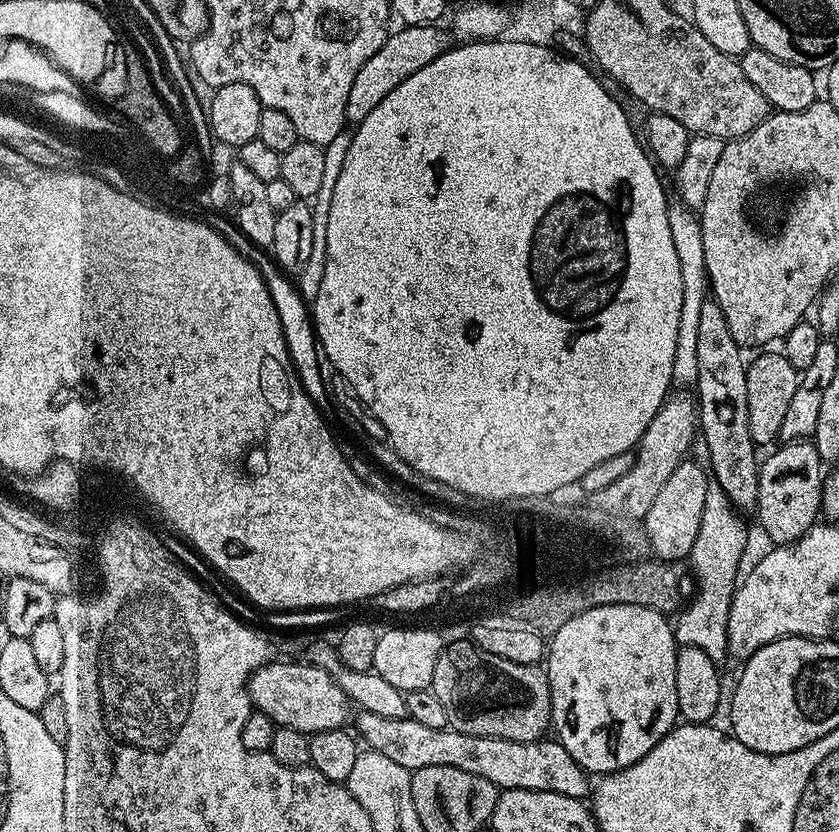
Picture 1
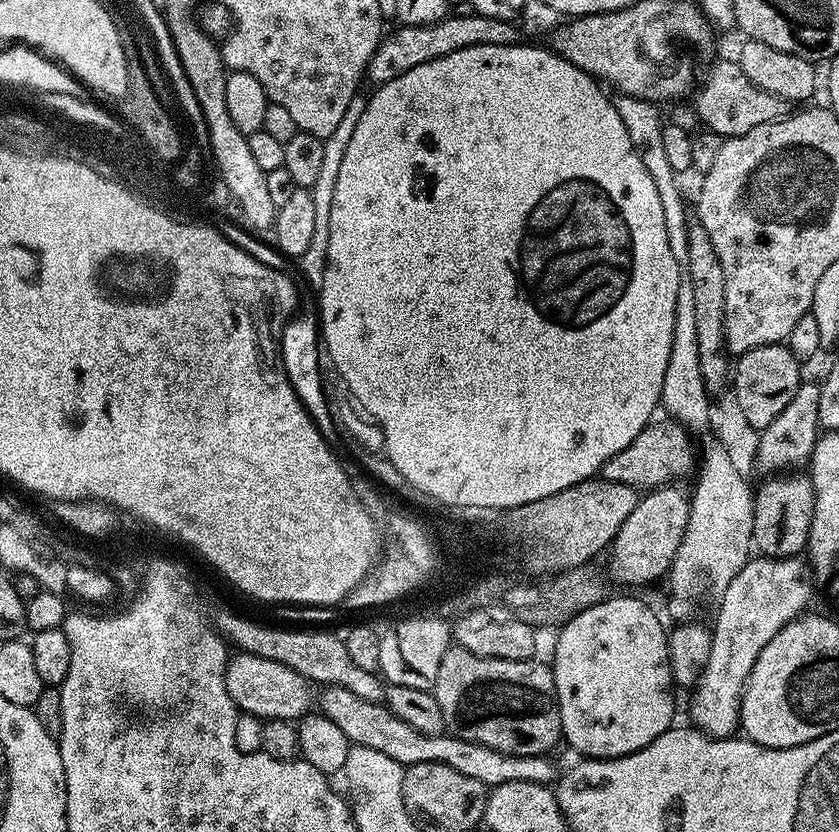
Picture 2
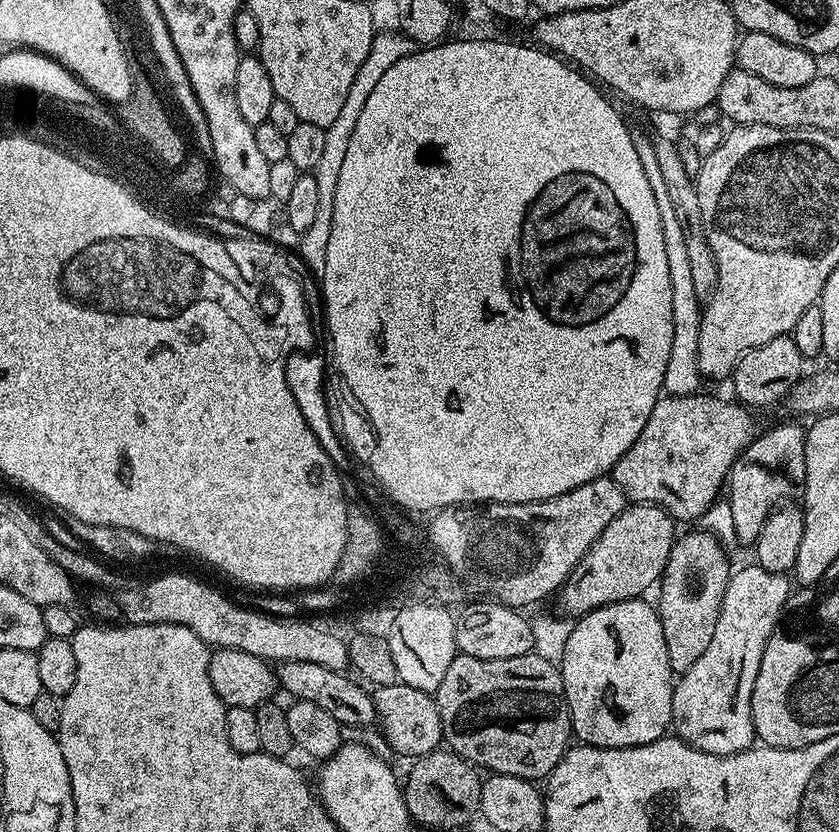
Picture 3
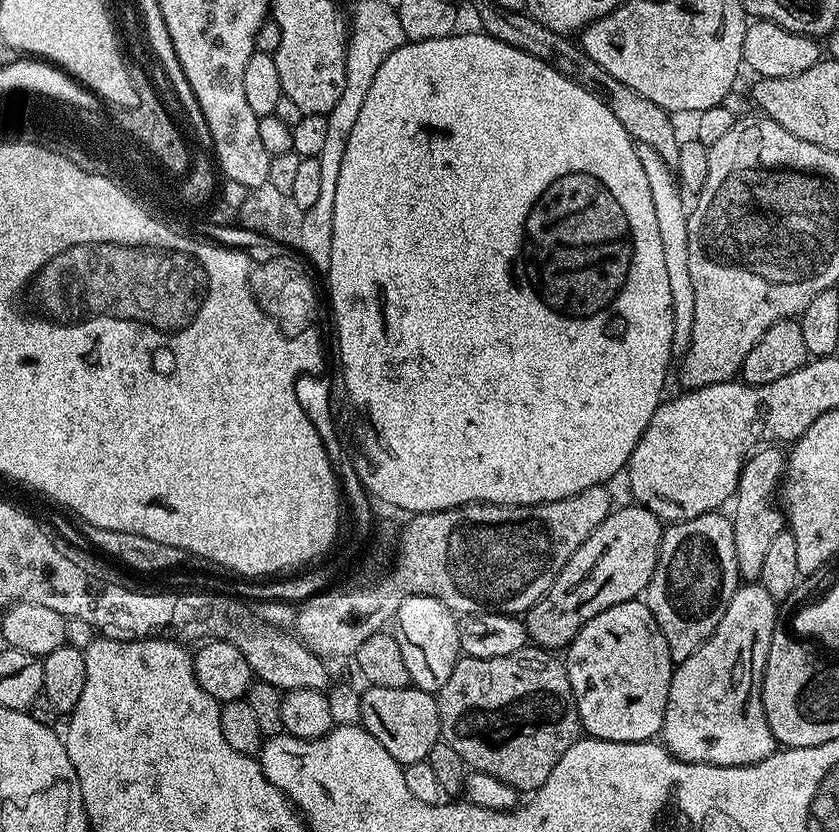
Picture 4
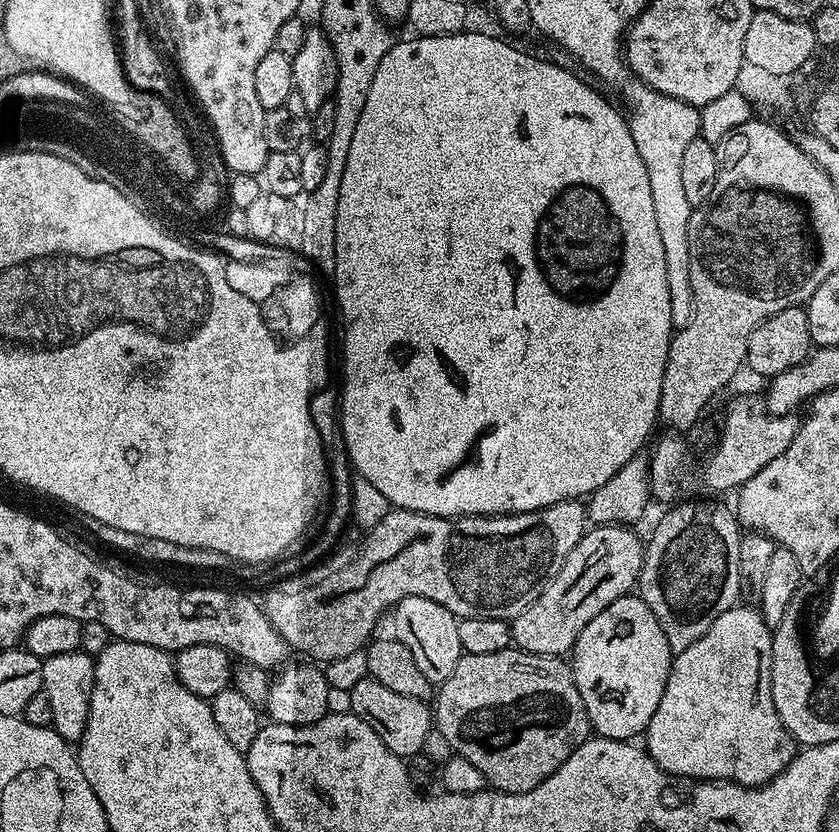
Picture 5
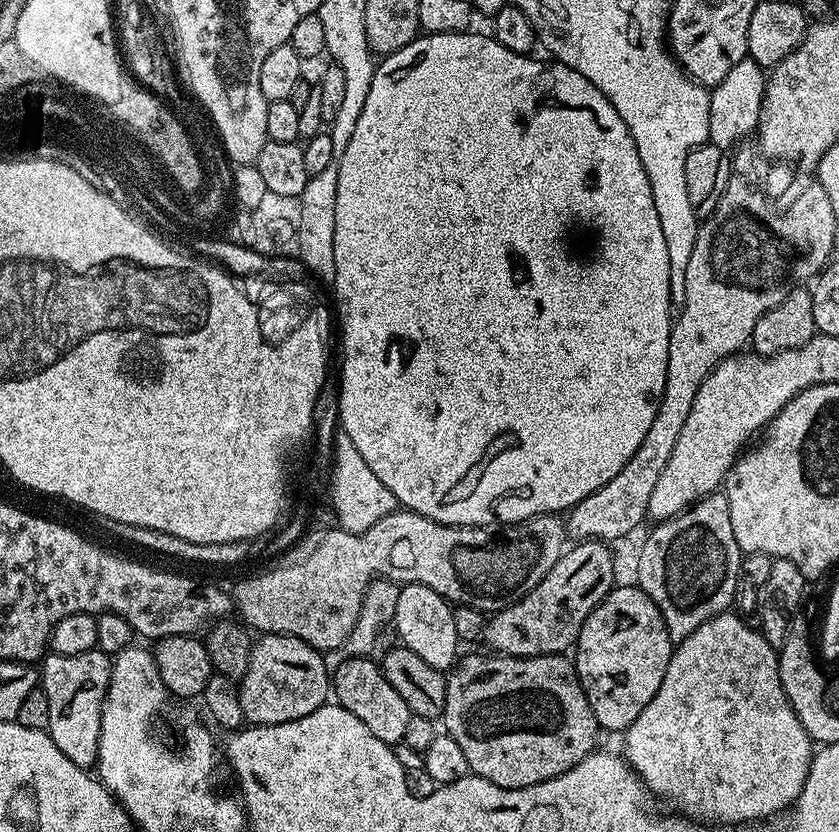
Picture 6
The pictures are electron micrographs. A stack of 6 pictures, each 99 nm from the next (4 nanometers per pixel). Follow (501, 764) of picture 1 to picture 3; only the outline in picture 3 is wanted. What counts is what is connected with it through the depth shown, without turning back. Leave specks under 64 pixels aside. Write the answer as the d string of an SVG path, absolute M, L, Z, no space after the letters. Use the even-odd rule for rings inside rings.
M286 662L280 664L275 669L275 673L279 687L283 691L285 688L292 700L314 702L314 706L326 710L326 714L330 714L330 718L337 720L345 729L360 728L359 730L364 730L377 723L372 692L363 683L353 679L351 675L326 670L326 666L318 666L317 663L312 662Z

